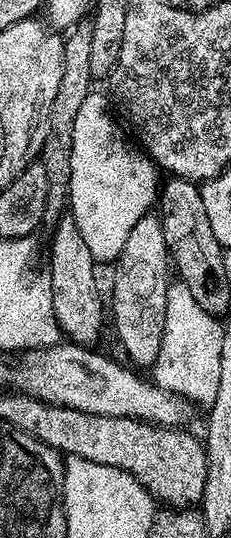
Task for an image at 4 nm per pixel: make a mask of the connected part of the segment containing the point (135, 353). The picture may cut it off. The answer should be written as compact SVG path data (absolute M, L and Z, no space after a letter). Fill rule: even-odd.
M148 214L139 219L133 226L129 238L125 242L125 250L121 250L118 260L114 261L115 281L111 284L111 296L115 301L110 301L109 316L115 319L115 332L127 351L130 363L136 369L154 369L157 362L157 354L161 350L161 338L165 330L165 310L167 309L167 268L169 272L169 257L165 246L165 230L161 230L161 222L158 215Z

